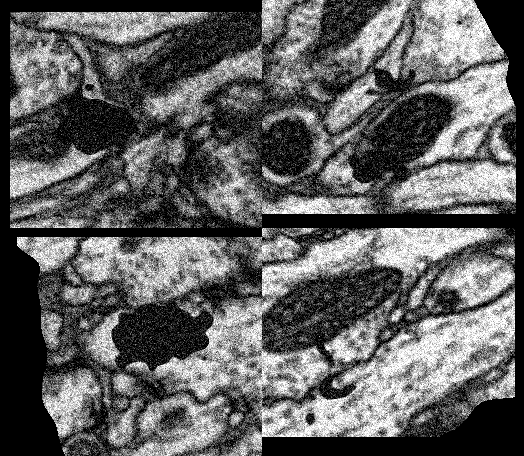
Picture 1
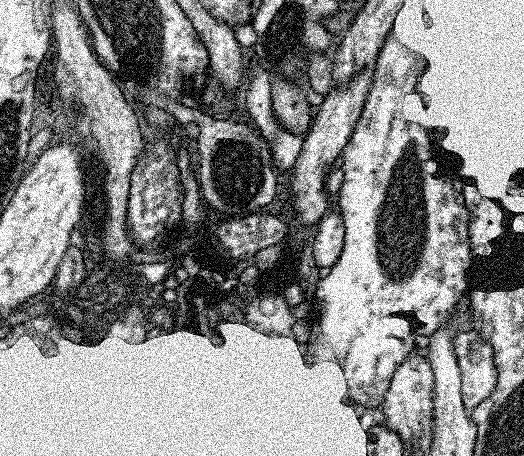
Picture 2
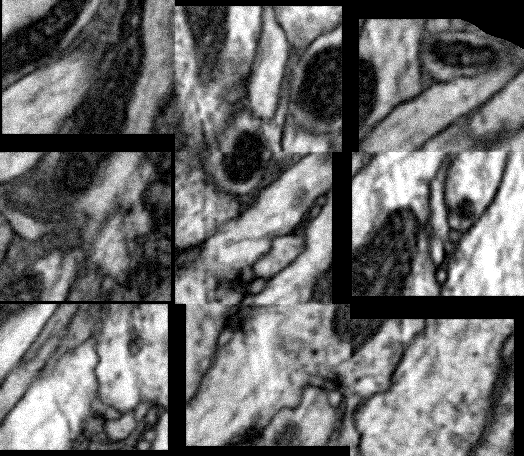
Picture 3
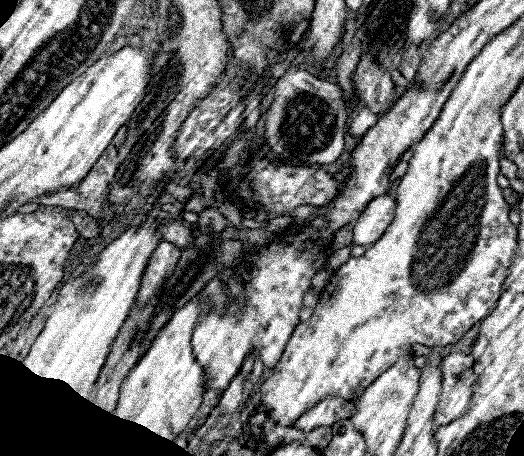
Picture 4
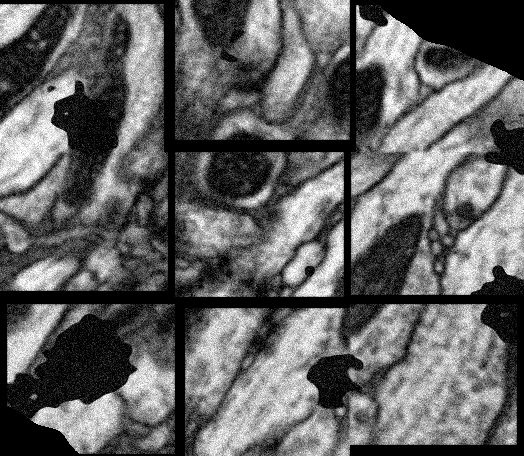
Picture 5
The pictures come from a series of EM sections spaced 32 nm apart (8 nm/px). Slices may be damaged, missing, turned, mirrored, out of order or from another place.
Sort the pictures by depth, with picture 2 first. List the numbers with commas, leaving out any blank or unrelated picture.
2, 4, 5, 1, 3

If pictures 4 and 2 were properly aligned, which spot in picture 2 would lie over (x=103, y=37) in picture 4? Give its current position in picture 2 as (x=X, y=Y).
(x=19, y=155)

